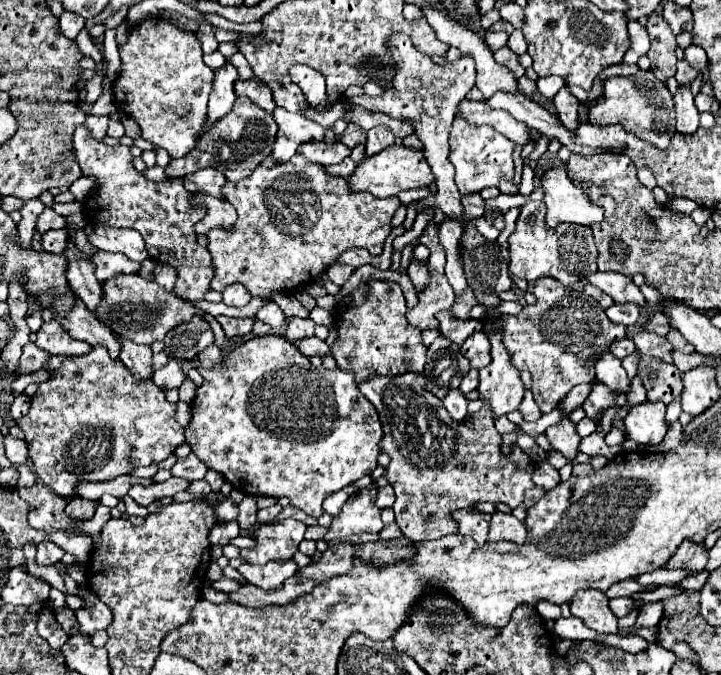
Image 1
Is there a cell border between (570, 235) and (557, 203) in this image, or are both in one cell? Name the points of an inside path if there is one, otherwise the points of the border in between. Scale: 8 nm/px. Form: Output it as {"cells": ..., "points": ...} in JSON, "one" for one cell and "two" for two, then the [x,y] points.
{"cells":"two","points":[[543,200],[547,208],[546,226],[548,228],[554,229],[563,223],[591,227]]}

